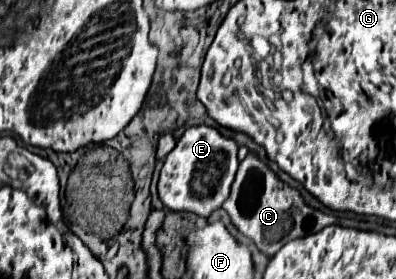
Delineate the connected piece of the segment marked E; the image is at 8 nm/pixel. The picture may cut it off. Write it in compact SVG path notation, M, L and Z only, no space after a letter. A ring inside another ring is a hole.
M206 124L186 128L186 132L176 142L176 148L166 156L164 166L160 170L160 200L166 208L172 210L188 210L200 216L210 216L228 198L230 184L238 168L236 154L238 144L232 138L220 134L216 128Z

